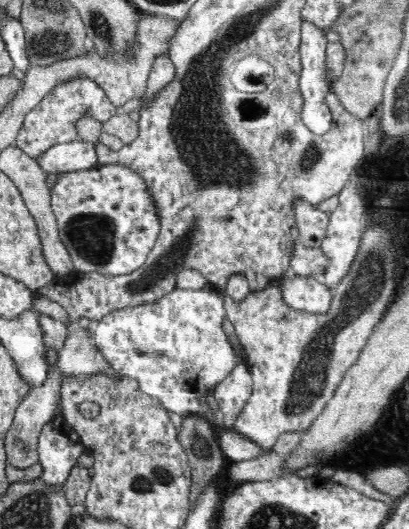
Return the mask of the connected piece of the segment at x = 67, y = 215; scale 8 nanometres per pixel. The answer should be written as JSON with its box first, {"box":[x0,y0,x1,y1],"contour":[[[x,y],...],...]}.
{"box":[50,165,160,277],"contour":[[[102,165],[91,170],[78,170],[65,174],[50,192],[50,196],[59,237],[67,248],[76,271],[121,277],[135,272],[146,262],[149,250],[156,241],[160,222],[154,209],[154,201],[145,192],[145,187],[136,173],[128,169],[120,169],[120,167]]]}

